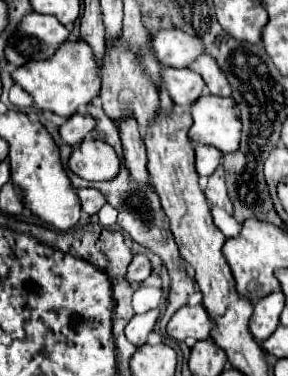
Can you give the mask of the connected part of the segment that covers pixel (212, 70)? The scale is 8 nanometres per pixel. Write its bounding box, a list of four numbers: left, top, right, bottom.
[189,54,231,96]

